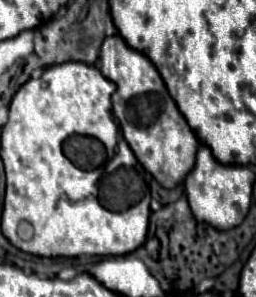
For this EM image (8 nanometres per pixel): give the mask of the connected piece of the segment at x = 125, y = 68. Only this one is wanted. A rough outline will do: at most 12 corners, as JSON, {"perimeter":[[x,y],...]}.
{"perimeter":[[102,44],[112,114],[162,188],[184,182],[200,142],[154,64]]}

